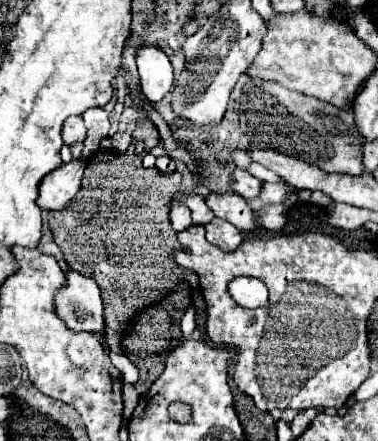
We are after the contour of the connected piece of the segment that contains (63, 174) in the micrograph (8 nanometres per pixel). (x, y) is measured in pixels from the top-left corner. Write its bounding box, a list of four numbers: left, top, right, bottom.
[38,159,86,211]

